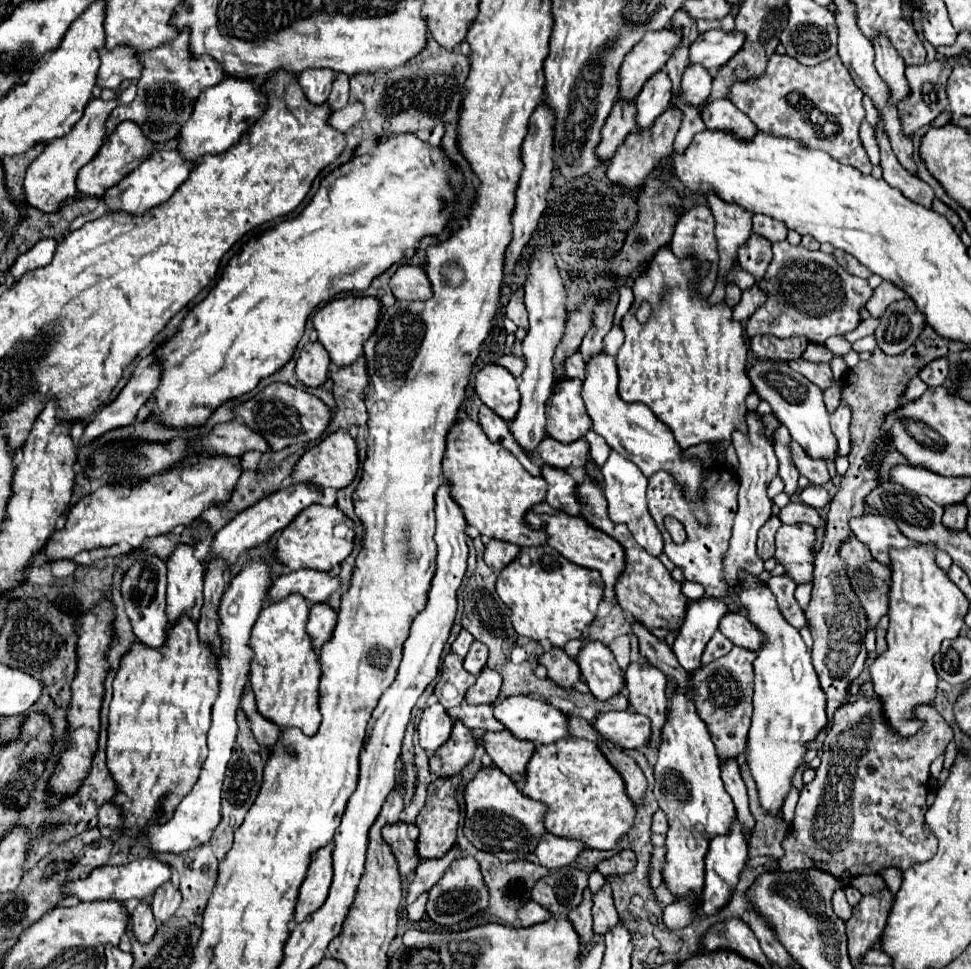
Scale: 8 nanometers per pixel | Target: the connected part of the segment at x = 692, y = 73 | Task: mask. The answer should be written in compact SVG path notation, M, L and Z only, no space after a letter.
M688 65L682 75L682 99L692 105L702 105L712 89L712 75L700 65Z

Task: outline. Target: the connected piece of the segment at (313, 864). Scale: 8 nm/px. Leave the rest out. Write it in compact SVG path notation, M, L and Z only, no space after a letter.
M326 845L312 853L308 873L300 885L302 891L300 891L300 899L296 903L296 913L294 913L296 923L300 923L318 907L324 905L330 883L332 883L332 845Z

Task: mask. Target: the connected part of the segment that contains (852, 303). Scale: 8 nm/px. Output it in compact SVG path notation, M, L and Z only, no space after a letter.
M780 241L772 245L774 257L762 277L762 287L770 295L746 321L746 335L776 335L792 337L804 335L814 343L824 343L828 337L854 331L860 323L860 307L872 297L868 281L850 275L840 267L834 255L822 251L810 251L802 245L790 245Z

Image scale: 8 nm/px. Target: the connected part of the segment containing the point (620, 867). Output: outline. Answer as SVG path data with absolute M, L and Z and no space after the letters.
M622 849L620 853L616 853L614 857L610 859L604 859L596 865L596 869L604 875L604 877L610 877L610 875L624 875L632 869L632 865L636 861L636 855L632 849Z

